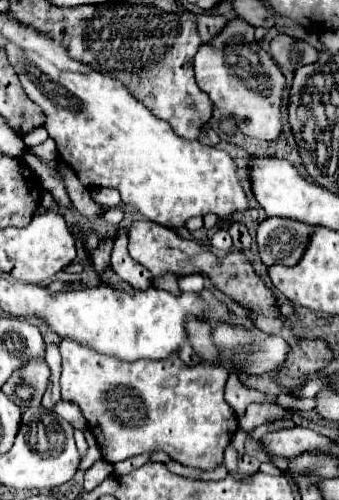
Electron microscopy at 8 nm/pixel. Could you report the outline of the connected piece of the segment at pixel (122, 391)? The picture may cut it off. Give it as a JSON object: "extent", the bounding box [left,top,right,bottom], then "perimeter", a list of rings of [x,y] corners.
{"extent":[60,337,290,469],"perimeter":[[[260,337],[252,343],[246,367],[240,365],[240,359],[227,360],[216,367],[204,363],[184,367],[178,353],[164,361],[140,359],[126,363],[68,339],[62,339],[60,353],[62,399],[80,407],[104,461],[116,463],[160,449],[182,465],[212,469],[222,463],[222,453],[238,429],[238,419],[224,401],[224,383],[229,373],[237,369],[258,376],[274,371],[286,361],[290,345],[282,337]]]}

